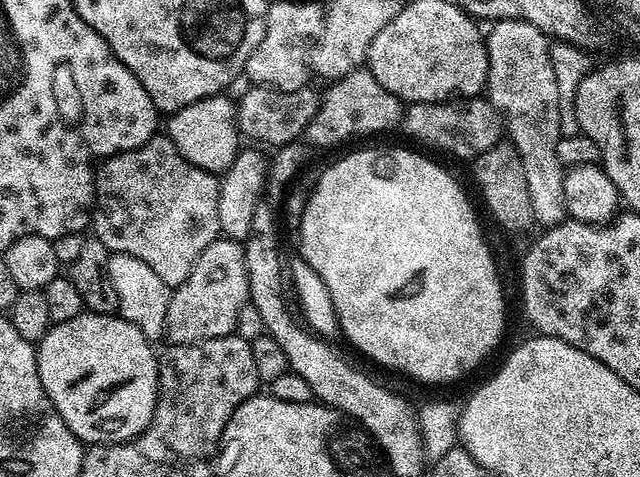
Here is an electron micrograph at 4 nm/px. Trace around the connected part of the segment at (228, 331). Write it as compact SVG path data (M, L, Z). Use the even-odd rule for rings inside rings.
M218 238L203 250L199 262L187 274L187 278L177 288L172 289L167 306L167 322L164 339L169 344L197 344L200 340L210 340L220 336L232 336L237 331L239 310L249 303L249 279L244 247L236 240Z

